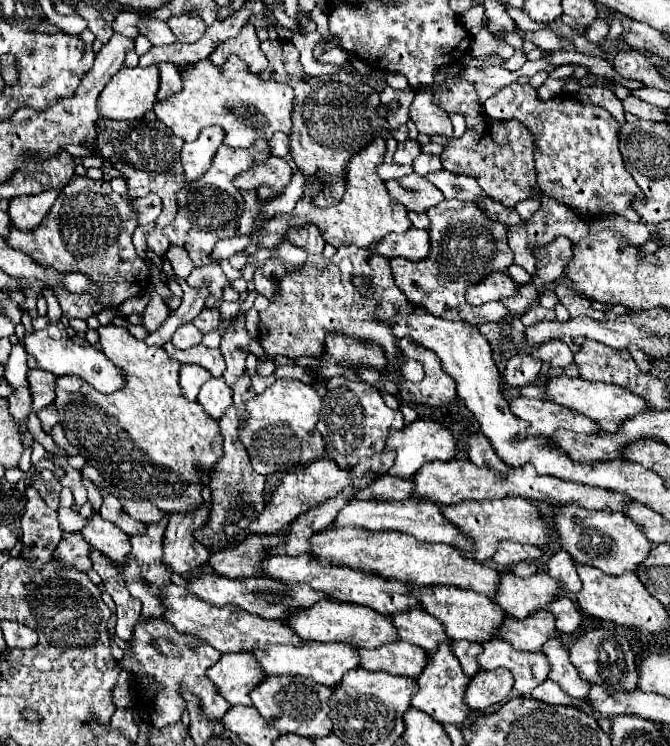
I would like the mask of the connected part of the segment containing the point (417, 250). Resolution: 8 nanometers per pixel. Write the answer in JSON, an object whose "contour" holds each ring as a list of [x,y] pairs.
{"contour":[[[411,228],[403,234],[387,234],[383,240],[371,246],[373,254],[381,254],[385,258],[403,256],[411,262],[423,260],[429,254],[429,234],[427,230]]]}

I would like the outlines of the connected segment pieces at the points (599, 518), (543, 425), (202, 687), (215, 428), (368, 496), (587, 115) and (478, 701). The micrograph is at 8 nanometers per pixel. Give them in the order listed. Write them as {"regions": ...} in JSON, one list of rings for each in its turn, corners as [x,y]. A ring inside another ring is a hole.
{"regions":[[[[575,504],[555,506],[553,512],[553,528],[559,536],[559,546],[571,554],[577,564],[589,564],[605,574],[623,574],[627,570],[635,570],[639,562],[649,554],[651,542],[643,536],[635,522],[623,518],[619,512],[611,510],[585,510]]],[[[519,396],[511,402],[511,412],[517,418],[523,418],[531,426],[531,434],[547,434],[551,436],[557,430],[571,430],[577,434],[597,436],[605,434],[605,430],[591,418],[585,418],[583,414],[569,410],[565,406],[559,406],[551,400],[531,400],[525,396]]],[[[158,619],[140,620],[133,628],[133,638],[127,642],[129,648],[125,648],[125,656],[117,662],[121,670],[129,672],[131,676],[147,676],[155,680],[155,694],[149,698],[149,718],[155,728],[163,728],[167,724],[175,724],[181,720],[183,712],[187,710],[187,700],[183,698],[183,692],[191,692],[199,698],[201,716],[205,720],[219,720],[229,706],[227,700],[223,700],[215,686],[211,686],[211,680],[205,676],[207,668],[211,668],[219,658],[221,652],[207,646],[207,642],[189,636],[179,634],[173,630],[173,626]],[[171,646],[175,650],[171,650]]],[[[107,324],[107,326],[99,326],[97,328],[99,332],[99,344],[103,346],[103,354],[123,372],[123,386],[119,390],[115,390],[113,394],[101,394],[99,390],[95,390],[91,384],[87,384],[83,378],[79,376],[59,376],[57,378],[57,398],[55,398],[55,408],[57,408],[57,416],[59,416],[59,424],[63,426],[63,432],[65,432],[65,438],[69,440],[69,444],[77,446],[79,450],[79,456],[87,458],[91,466],[95,466],[101,476],[105,480],[109,480],[113,486],[121,486],[129,492],[133,492],[137,498],[145,498],[149,500],[151,504],[155,504],[159,510],[163,512],[187,512],[187,510],[195,510],[203,504],[203,498],[201,498],[201,478],[197,476],[197,470],[195,470],[195,462],[201,462],[207,466],[207,470],[221,458],[223,454],[223,436],[219,432],[219,422],[215,422],[205,410],[203,406],[199,406],[199,402],[187,402],[179,390],[179,362],[175,362],[171,356],[167,356],[167,352],[159,346],[147,346],[143,340],[137,340],[135,336],[129,334],[127,328],[123,326],[115,326],[115,324]]],[[[383,474],[373,484],[359,490],[355,498],[358,500],[405,500],[407,494],[411,494],[411,480]]],[[[509,84],[483,102],[491,118],[519,118],[527,122],[539,142],[539,188],[583,216],[617,214],[641,222],[633,204],[643,202],[643,192],[627,172],[619,152],[619,124],[601,106],[579,102],[573,96],[555,96],[543,102],[531,84]]],[[[479,670],[465,690],[465,704],[473,710],[487,710],[499,706],[509,698],[513,688],[513,674],[509,670]]]]}

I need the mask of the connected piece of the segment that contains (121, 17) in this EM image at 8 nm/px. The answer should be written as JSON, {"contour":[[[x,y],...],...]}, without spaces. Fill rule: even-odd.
{"contour":[[[125,10],[125,12],[119,12],[115,16],[115,20],[111,22],[111,26],[113,26],[115,32],[127,34],[127,36],[139,36],[139,32],[137,32],[137,20],[139,20],[139,14],[135,14],[131,10]]]}

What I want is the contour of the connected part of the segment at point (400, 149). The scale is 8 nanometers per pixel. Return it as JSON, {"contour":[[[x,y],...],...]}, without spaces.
{"contour":[[[407,138],[405,142],[397,144],[397,150],[395,150],[395,164],[413,164],[413,160],[421,154],[421,144],[417,140],[411,140]]]}

